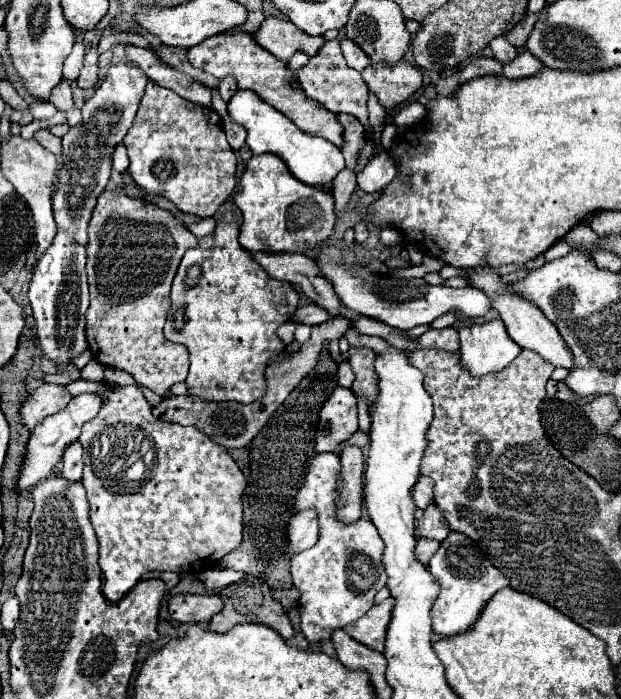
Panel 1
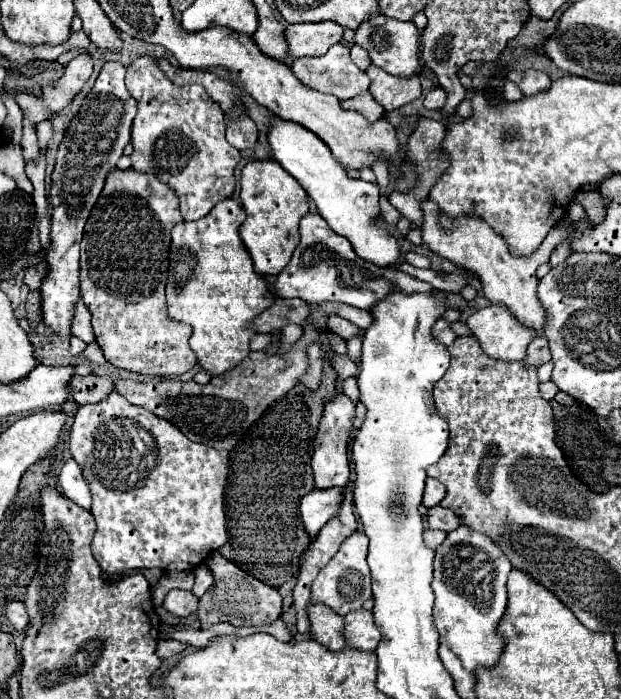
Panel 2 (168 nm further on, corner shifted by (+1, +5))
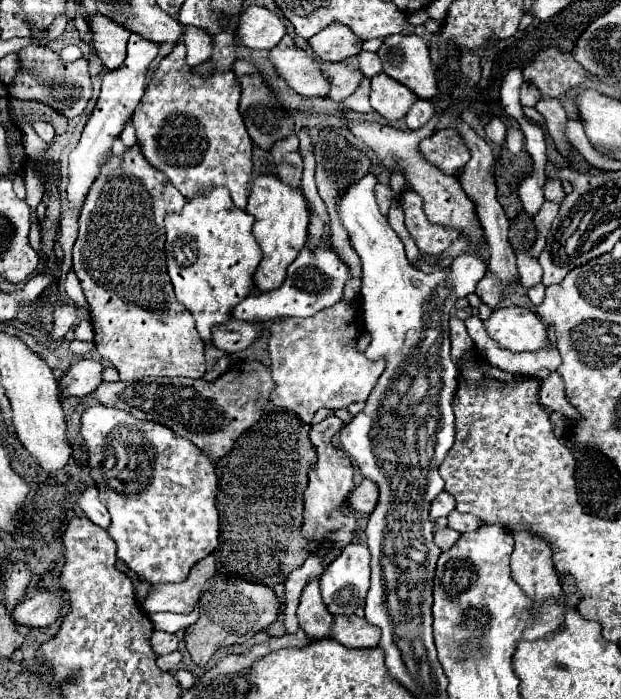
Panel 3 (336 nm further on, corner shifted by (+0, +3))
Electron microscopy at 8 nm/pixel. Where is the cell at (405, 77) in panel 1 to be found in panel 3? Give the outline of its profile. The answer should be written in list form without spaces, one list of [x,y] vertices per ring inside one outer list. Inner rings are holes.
[[[387,74],[371,78],[371,108],[385,120],[401,120],[415,104],[417,96]]]

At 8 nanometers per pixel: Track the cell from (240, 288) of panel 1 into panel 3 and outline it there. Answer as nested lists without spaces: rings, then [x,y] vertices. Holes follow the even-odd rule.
[[[221,186],[185,198],[181,212],[165,216],[167,272],[177,300],[193,314],[205,342],[211,340],[211,328],[229,320],[231,308],[253,290],[253,274],[261,262],[261,248],[251,228],[253,218],[245,210],[239,210],[227,188]]]

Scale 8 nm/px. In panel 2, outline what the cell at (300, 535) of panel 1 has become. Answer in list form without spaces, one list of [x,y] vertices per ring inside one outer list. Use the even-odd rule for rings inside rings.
[[[342,488],[312,490],[302,498],[302,520],[310,538],[314,538],[320,528],[334,516],[342,502]]]

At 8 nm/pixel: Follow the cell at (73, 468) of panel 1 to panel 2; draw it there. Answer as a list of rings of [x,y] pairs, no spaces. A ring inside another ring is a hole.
[[[68,458],[64,462],[62,472],[60,472],[60,486],[62,486],[62,492],[70,500],[74,500],[78,506],[90,510],[90,490],[86,486],[86,480],[82,478],[82,470],[74,458]]]

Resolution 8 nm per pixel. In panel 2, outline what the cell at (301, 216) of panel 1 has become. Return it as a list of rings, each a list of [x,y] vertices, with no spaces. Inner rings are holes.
[[[254,160],[242,170],[240,200],[246,220],[238,232],[252,256],[254,270],[258,274],[280,274],[300,242],[300,220],[310,212],[306,190],[276,160]]]

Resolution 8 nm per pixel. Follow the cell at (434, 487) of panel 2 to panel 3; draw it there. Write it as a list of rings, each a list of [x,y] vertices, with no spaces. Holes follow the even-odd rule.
[[[441,492],[431,504],[431,518],[449,516],[449,512],[453,510],[455,510],[455,498],[449,492]]]

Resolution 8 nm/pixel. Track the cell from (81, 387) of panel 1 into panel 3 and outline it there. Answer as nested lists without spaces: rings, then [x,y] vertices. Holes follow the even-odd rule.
[[[89,408],[83,414],[81,430],[89,436],[83,448],[89,456],[89,472],[99,488],[99,496],[111,514],[109,534],[117,544],[117,558],[121,558],[137,576],[149,584],[181,582],[189,570],[209,556],[219,544],[219,512],[215,508],[217,476],[215,462],[199,452],[187,438],[177,436],[167,426],[157,422],[143,422],[125,410],[117,408]]]

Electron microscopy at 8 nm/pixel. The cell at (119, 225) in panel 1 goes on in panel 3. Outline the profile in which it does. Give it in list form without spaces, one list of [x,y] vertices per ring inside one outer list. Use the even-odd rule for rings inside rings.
[[[135,144],[131,148],[125,150],[123,156],[115,156],[111,154],[105,164],[99,168],[99,176],[97,180],[91,184],[87,196],[85,196],[85,204],[81,208],[81,216],[79,216],[79,238],[73,246],[73,270],[81,282],[81,288],[83,288],[83,294],[85,294],[85,300],[89,304],[89,312],[91,312],[91,324],[93,324],[93,330],[95,330],[95,346],[97,346],[97,352],[101,354],[101,358],[105,362],[111,362],[121,380],[125,382],[135,382],[135,380],[141,380],[145,376],[187,376],[187,378],[203,378],[203,374],[207,372],[207,362],[205,362],[205,344],[195,328],[195,320],[191,316],[191,312],[187,312],[187,308],[175,298],[175,292],[173,292],[173,286],[171,286],[171,280],[169,280],[169,274],[167,274],[167,268],[165,268],[165,226],[163,226],[163,218],[165,214],[169,212],[179,212],[179,208],[183,208],[185,204],[185,198],[183,194],[167,180],[167,176],[159,170],[155,170],[149,160],[143,156],[141,148]]]

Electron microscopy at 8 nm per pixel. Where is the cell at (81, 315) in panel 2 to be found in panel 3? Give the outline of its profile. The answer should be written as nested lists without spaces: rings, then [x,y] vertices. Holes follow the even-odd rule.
[[[73,270],[67,272],[67,278],[65,278],[65,292],[67,292],[67,296],[73,300],[73,304],[79,308],[81,318],[89,318],[89,308],[87,308],[87,302],[83,300],[83,292],[81,292],[79,280],[77,280],[77,276],[75,276]]]

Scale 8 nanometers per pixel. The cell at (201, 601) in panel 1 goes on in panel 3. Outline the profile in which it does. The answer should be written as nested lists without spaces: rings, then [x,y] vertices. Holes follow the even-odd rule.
[[[207,556],[199,564],[195,564],[195,568],[191,568],[189,578],[185,582],[155,584],[145,598],[145,610],[147,612],[175,612],[175,614],[193,612],[203,586],[211,576],[215,576],[216,570],[213,556]]]

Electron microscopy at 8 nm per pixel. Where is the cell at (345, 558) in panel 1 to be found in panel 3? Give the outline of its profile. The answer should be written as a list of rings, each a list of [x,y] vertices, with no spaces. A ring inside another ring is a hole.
[[[349,544],[341,556],[329,564],[327,572],[321,576],[321,594],[327,610],[335,614],[355,614],[359,606],[363,606],[363,600],[367,596],[369,588],[369,550],[365,544]]]

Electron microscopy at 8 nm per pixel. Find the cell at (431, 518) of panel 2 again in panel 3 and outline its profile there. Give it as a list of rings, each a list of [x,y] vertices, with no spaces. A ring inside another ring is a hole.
[[[451,512],[449,516],[449,528],[457,530],[457,532],[471,532],[477,530],[481,526],[481,520],[473,514],[461,514],[461,512]]]

